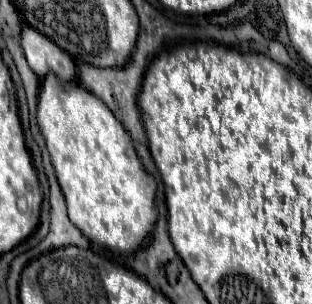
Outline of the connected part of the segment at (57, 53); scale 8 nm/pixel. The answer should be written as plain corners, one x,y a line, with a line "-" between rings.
25,28
21,32
21,46
25,50
25,58
31,70
39,78
45,78
49,72
53,72
63,82
71,82
77,78
73,58
43,34

